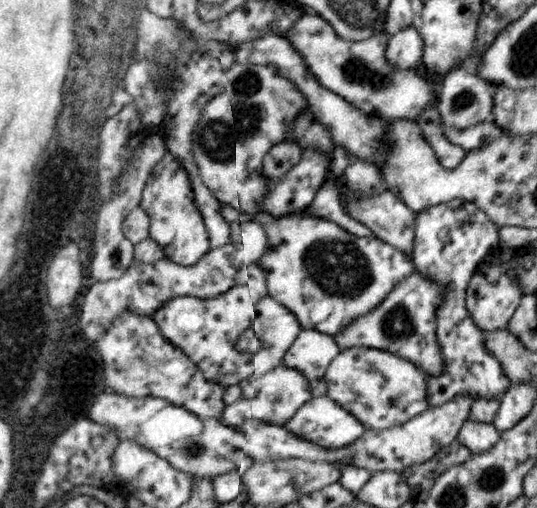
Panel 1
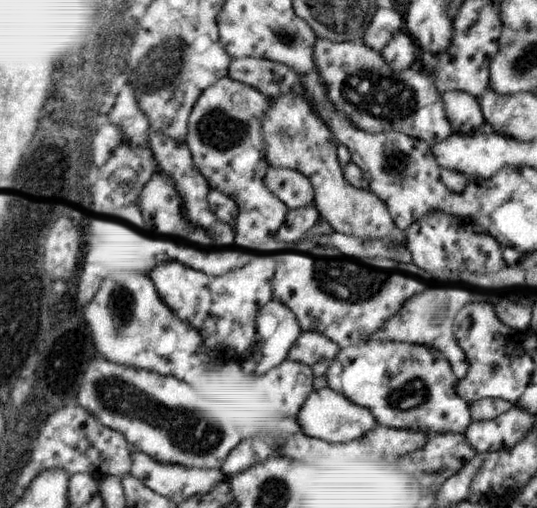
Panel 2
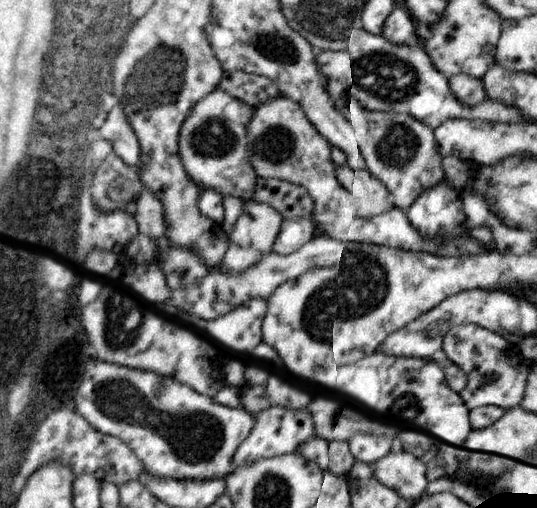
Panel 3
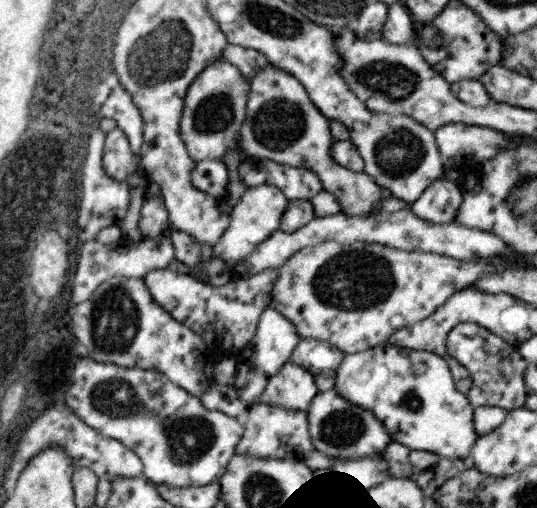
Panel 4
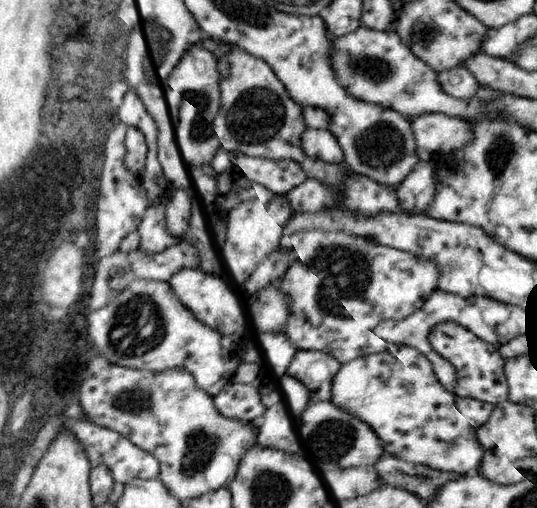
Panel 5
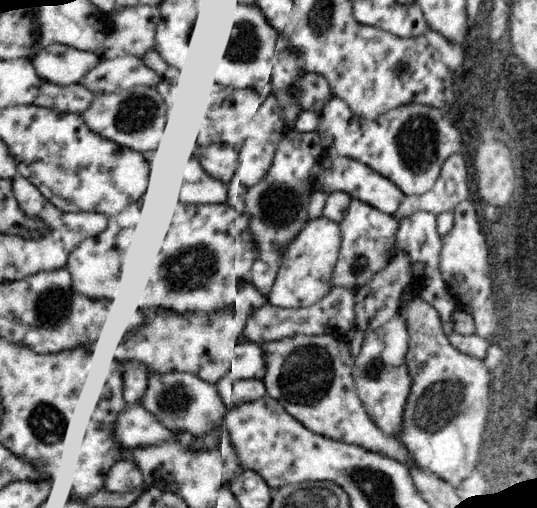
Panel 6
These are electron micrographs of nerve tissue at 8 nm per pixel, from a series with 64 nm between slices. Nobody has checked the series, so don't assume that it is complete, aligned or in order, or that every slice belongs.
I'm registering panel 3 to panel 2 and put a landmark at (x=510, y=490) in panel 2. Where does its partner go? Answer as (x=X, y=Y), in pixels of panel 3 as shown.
(x=512, y=480)

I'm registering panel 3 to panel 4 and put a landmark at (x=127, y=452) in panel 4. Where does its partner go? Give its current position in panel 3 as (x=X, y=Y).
(x=130, y=453)

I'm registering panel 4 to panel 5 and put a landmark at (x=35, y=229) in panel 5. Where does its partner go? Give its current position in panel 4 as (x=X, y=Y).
(x=14, y=218)

